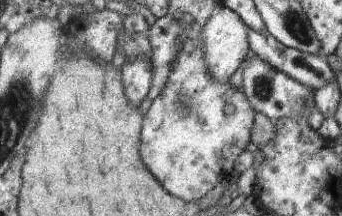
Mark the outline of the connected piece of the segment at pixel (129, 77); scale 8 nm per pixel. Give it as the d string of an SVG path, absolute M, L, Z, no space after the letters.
M136 59L136 61L126 61L122 66L123 83L126 89L126 95L134 105L139 105L146 99L150 91L152 80L152 60Z

